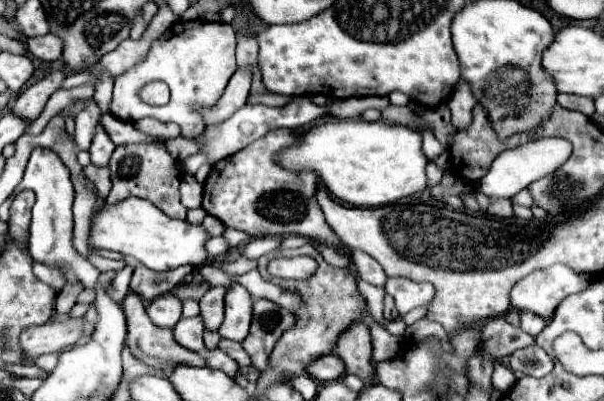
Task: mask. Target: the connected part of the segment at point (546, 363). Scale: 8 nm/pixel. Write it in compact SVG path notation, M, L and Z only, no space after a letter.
M528 346L522 350L516 350L510 358L508 358L508 366L512 372L522 372L526 376L534 376L534 378L542 378L546 374L552 372L552 358L538 346Z

